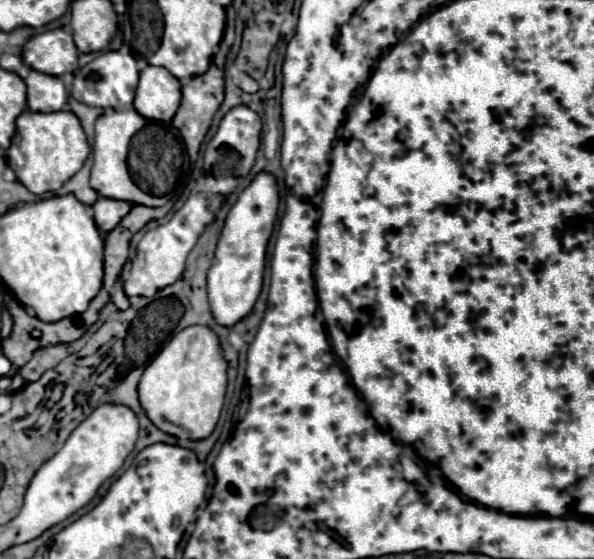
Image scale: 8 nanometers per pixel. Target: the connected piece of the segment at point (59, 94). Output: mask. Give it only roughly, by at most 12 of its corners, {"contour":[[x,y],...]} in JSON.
{"contour":[[31,70],[25,78],[31,112],[57,112],[67,90],[55,76]]}

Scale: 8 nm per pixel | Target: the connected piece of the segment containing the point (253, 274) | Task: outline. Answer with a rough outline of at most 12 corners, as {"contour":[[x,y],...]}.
{"contour":[[261,172],[225,218],[207,298],[231,328],[253,310],[277,182]]}

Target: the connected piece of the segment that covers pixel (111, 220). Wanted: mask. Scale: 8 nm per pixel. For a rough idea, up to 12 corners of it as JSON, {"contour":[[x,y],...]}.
{"contour":[[99,196],[93,220],[111,232],[131,210],[129,202]]}

